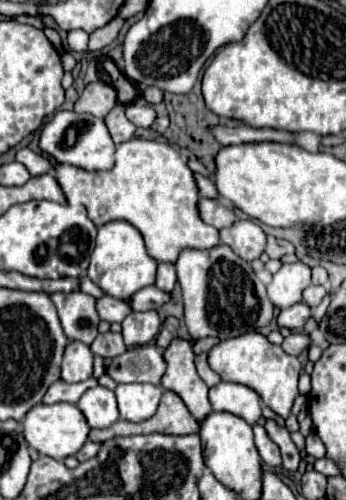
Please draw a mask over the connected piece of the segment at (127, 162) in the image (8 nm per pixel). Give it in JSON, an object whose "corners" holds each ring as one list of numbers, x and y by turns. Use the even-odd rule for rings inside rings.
{"corners":[[134,136,117,145,115,167,109,171,85,171,73,165,59,163,55,169,55,179,59,181,69,205,83,205,89,219,101,227,109,221,129,221,145,239,147,253,157,263,175,263,183,249,211,249,221,245,219,231,199,217,199,189,193,171,187,167,185,157,181,157,178,147,162,139,147,140]]}

